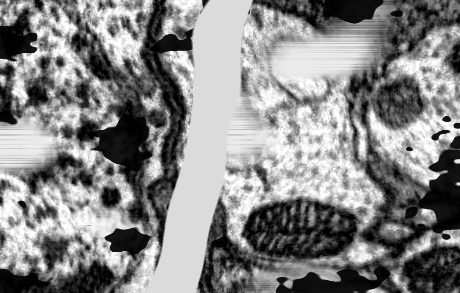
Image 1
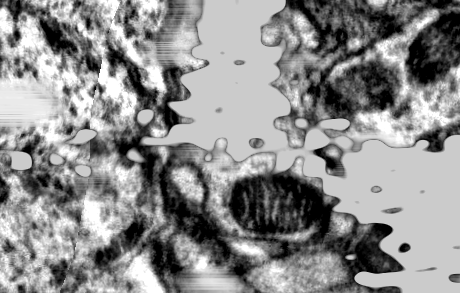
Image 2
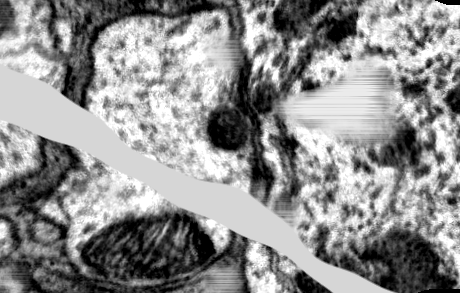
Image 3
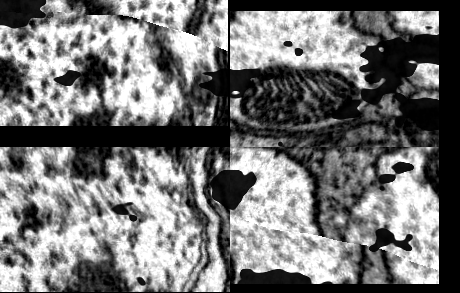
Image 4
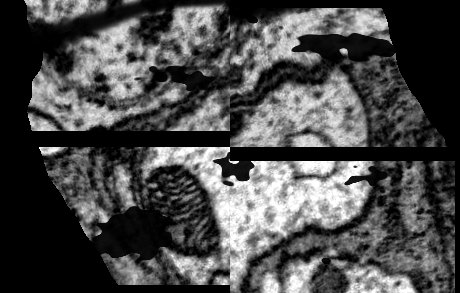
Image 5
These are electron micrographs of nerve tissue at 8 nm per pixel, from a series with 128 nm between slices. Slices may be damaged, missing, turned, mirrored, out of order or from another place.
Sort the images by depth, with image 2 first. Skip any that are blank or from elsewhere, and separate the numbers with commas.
2, 1, 5, 4, 3

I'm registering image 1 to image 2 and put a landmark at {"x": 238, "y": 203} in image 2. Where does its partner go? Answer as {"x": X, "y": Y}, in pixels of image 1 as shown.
{"x": 249, "y": 226}

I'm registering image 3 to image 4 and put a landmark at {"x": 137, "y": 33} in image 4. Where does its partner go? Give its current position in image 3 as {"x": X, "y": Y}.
{"x": 334, "y": 51}

